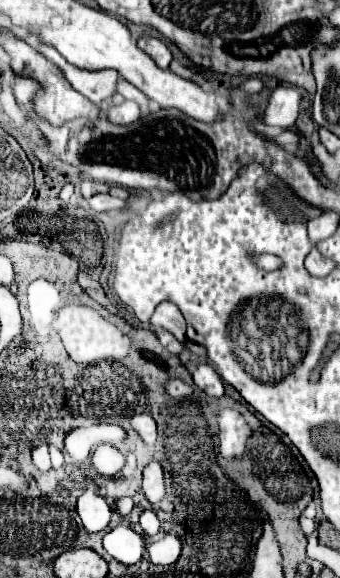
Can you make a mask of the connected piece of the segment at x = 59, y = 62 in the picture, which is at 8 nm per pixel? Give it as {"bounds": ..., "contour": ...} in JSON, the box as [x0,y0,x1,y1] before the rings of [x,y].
{"bounds":[35,38,117,104],"contour":[[[37,38],[35,42],[37,52],[41,52],[47,60],[51,60],[67,78],[67,82],[81,92],[85,98],[89,98],[93,104],[99,104],[103,100],[109,100],[115,92],[115,80],[117,74],[111,70],[85,70],[85,68],[77,68],[71,66],[67,60],[63,60],[63,56],[51,48],[51,44],[43,42],[41,38]]]}

